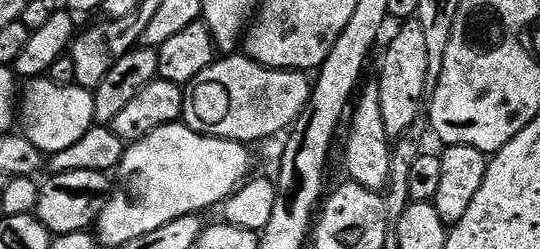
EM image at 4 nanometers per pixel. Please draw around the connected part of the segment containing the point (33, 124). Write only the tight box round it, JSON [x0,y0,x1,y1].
[18,76,95,156]

